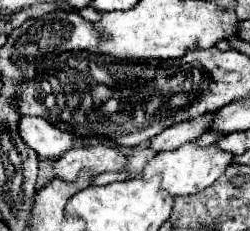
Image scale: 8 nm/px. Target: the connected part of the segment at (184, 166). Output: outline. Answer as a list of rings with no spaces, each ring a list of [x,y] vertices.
[[[186,143],[174,151],[158,153],[142,171],[144,179],[150,179],[150,175],[160,175],[162,177],[162,187],[172,195],[194,195],[206,187],[210,187],[218,177],[224,175],[226,167],[232,163],[234,155],[218,149],[218,145],[208,145],[200,147],[198,143]]]

